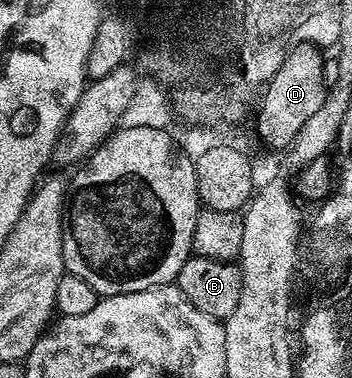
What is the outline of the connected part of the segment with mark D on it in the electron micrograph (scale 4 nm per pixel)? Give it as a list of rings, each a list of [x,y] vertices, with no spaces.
[[[295,43],[284,62],[277,65],[276,71],[269,77],[267,93],[261,97],[262,107],[256,115],[256,121],[261,138],[273,150],[289,146],[296,134],[300,134],[300,126],[304,126],[304,122],[308,122],[308,118],[320,110],[320,102],[324,102],[328,87],[323,72],[322,53],[323,49],[316,43]]]

